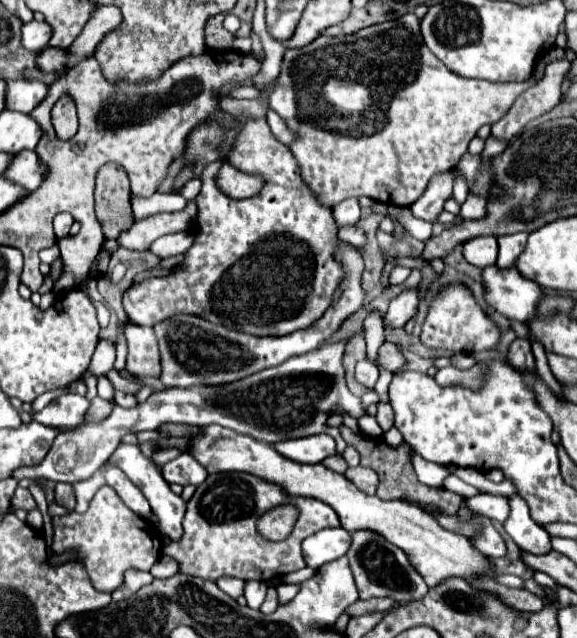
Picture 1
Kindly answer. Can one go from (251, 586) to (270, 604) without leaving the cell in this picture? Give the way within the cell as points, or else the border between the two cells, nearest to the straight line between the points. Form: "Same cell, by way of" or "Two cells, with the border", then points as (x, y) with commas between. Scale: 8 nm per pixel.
Two cells, with the border (259, 610), (259, 608), (262, 606), (262, 603), (265, 600), (267, 589), (269, 589), (270, 584)

